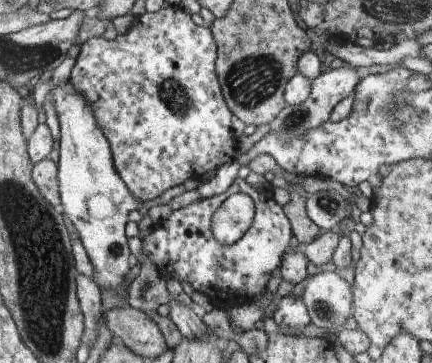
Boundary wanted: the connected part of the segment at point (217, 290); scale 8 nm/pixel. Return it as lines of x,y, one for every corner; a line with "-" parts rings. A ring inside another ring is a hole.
237,177
223,194
211,198
202,198
185,208
174,210
168,219
154,226
152,232
141,239
141,253
146,259
150,259
164,279
174,278
180,281
188,281
195,291
206,294
210,301
218,307
227,308
244,305
246,302
254,304
256,297
266,293
266,289
270,289
270,277
281,266
280,257
292,239
290,222
285,211
282,211
282,207
272,197
266,197
264,192
250,187
246,180
-
234,194
246,194
254,200
255,216
250,229
236,243
221,244
215,239
212,231
212,216
224,203
224,200

